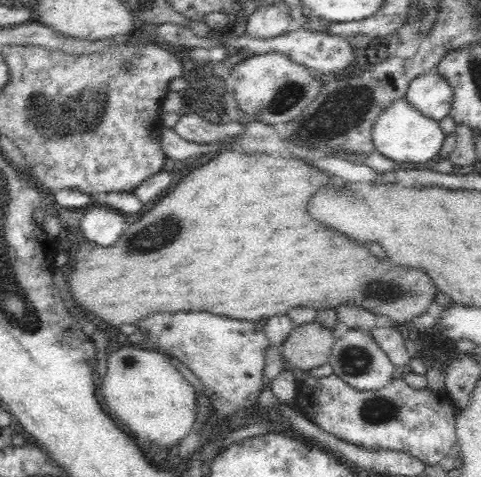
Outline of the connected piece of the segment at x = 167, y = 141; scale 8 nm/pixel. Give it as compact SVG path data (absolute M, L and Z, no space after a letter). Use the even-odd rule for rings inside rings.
M161 127L160 129L161 149L164 151L166 158L175 160L186 160L198 154L206 154L206 152L218 153L218 150L225 151L227 146L222 143L212 143L209 145L202 145L194 142L188 142L174 131L172 128Z

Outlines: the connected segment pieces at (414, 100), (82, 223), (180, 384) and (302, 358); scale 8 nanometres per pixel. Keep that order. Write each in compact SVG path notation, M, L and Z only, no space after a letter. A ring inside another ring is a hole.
M424 73L410 82L405 97L418 112L440 122L449 116L453 103L453 90L440 73Z
M93 203L86 212L73 217L90 243L102 246L114 244L124 228L124 214L114 208L104 208L102 204ZM100 206L100 208L96 208Z
M124 346L113 348L107 355L108 371L100 394L104 404L116 418L128 426L128 430L136 437L148 442L154 442L162 449L172 449L181 444L181 441L195 430L196 413L198 412L198 395L189 382L184 379L175 366L171 363L171 357L152 346Z
M314 321L295 326L280 351L294 369L306 372L329 362L334 341L332 331Z

